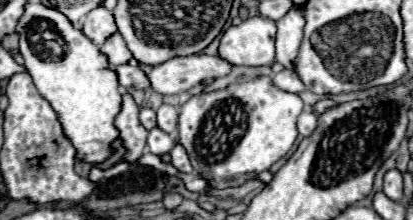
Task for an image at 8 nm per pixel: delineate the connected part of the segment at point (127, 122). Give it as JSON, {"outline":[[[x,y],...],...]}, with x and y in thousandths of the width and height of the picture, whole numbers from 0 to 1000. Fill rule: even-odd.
{"outline":[[[298,423],[298,505],[293,523],[283,523],[283,586],[293,595],[293,641],[308,668],[303,732],[332,750],[332,723],[351,677],[356,586],[337,559],[337,486],[312,423]]]}

